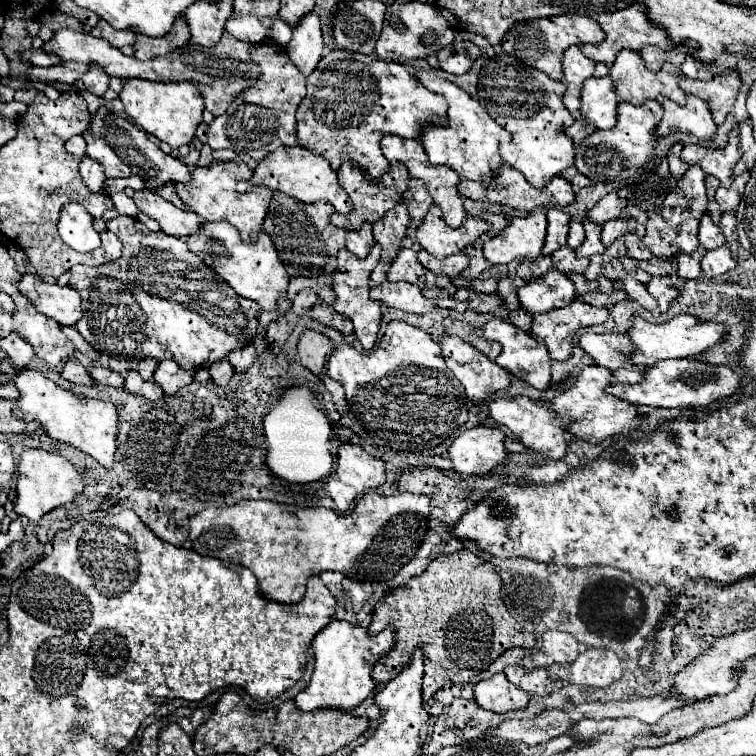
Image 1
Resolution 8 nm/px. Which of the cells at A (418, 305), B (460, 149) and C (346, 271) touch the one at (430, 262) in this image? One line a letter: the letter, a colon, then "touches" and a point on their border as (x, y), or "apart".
A: apart
B: apart
C: apart

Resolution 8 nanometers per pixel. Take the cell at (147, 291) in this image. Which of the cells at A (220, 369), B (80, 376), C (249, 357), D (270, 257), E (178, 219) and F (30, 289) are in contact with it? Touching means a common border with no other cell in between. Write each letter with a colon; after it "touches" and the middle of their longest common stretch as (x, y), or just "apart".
A: touches (218, 361)
B: apart
C: touches (238, 349)
D: touches (220, 276)
E: touches (171, 236)
F: touches (80, 301)

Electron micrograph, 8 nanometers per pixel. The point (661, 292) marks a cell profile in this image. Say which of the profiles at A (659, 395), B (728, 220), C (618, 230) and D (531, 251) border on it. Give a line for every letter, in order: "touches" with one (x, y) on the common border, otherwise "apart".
A: apart
B: apart
C: apart
D: apart

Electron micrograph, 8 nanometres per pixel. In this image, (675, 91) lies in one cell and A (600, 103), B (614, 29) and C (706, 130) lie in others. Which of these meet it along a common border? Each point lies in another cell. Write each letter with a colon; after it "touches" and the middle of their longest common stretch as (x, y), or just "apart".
A: touches (615, 88)
B: touches (623, 50)
C: touches (675, 101)

